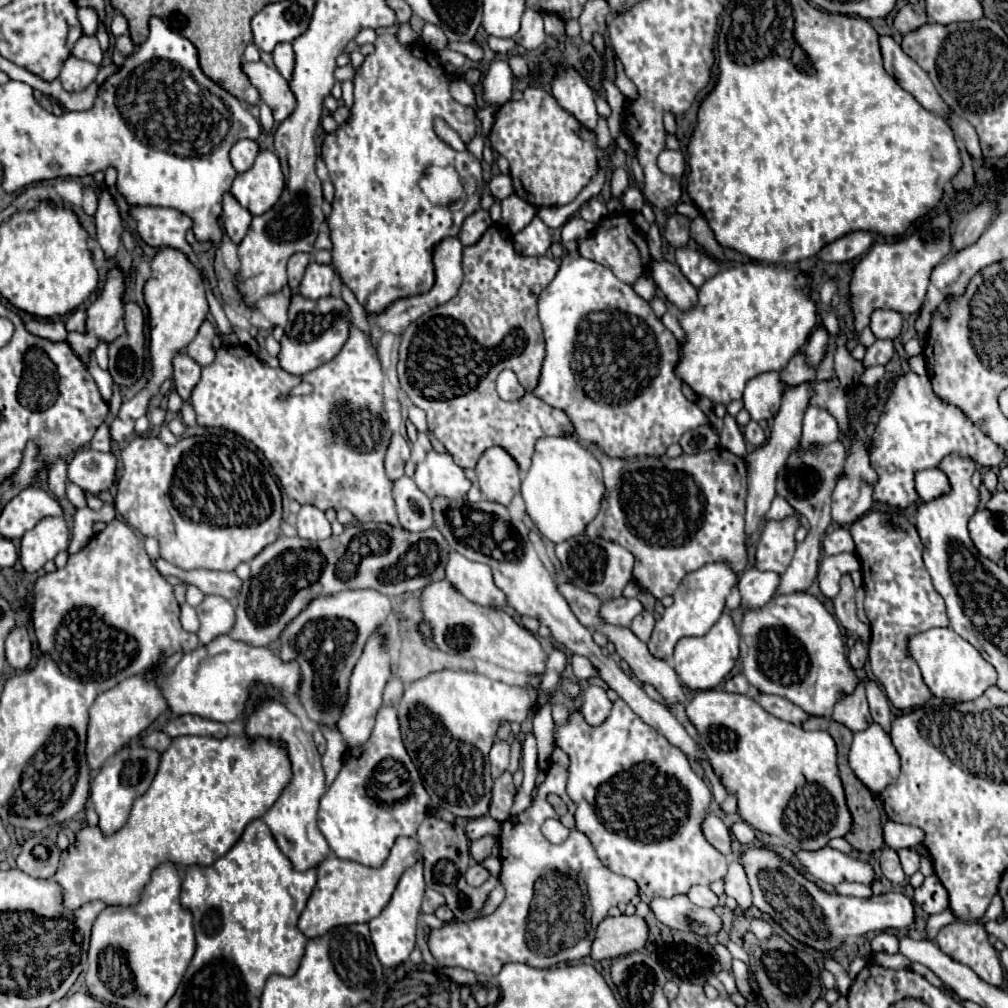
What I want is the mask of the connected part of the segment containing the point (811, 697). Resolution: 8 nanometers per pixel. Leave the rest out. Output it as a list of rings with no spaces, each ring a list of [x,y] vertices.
[[[808,592],[778,594],[760,610],[744,610],[740,662],[752,686],[790,700],[810,716],[832,716],[834,704],[858,686],[858,676],[846,658],[846,644],[838,622]]]

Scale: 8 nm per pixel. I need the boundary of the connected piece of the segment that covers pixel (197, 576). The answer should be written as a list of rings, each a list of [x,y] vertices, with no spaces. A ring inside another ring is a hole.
[[[158,558],[158,560],[152,560],[152,564],[156,566],[156,570],[162,574],[162,576],[178,576],[180,580],[186,580],[190,584],[196,584],[204,594],[218,594],[218,596],[224,596],[226,600],[232,600],[236,598],[240,586],[242,586],[242,580],[234,574],[234,572],[212,572],[212,570],[180,570],[172,564],[168,564],[164,558]]]

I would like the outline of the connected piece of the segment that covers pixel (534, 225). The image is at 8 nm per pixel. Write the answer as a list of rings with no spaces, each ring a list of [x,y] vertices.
[[[536,214],[532,222],[520,230],[520,234],[514,234],[514,246],[518,252],[526,256],[544,256],[552,244],[550,228],[542,222],[542,218]]]

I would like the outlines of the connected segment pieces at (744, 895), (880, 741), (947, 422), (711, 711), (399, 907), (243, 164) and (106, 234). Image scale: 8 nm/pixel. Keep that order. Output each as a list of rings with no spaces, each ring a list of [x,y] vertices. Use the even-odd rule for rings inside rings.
[[[732,860],[728,864],[724,886],[726,886],[726,896],[732,896],[742,910],[748,910],[752,906],[752,892],[748,886],[748,876],[744,874],[744,866],[738,860]]]
[[[872,722],[868,730],[854,734],[850,748],[850,768],[874,792],[880,794],[900,772],[900,756],[890,734]]]
[[[914,372],[898,376],[872,434],[870,464],[878,474],[874,502],[898,510],[916,504],[920,500],[914,486],[916,474],[926,468],[938,468],[948,454],[970,458],[986,468],[998,468],[1004,460],[1004,450],[996,446],[958,406],[948,406],[936,398],[926,376],[916,376]]]
[[[702,690],[688,704],[686,714],[698,730],[700,746],[708,754],[716,774],[724,778],[728,794],[736,794],[738,816],[752,828],[782,838],[790,848],[818,850],[828,844],[830,838],[850,832],[852,818],[846,808],[846,798],[836,766],[836,744],[828,732],[802,730],[792,722],[784,722],[768,714],[750,696],[730,694],[724,690]]]
[[[418,860],[414,866],[410,866],[394,894],[392,894],[392,900],[390,904],[380,912],[380,916],[372,918],[370,920],[370,934],[372,934],[372,944],[374,944],[374,950],[376,950],[376,956],[378,960],[382,962],[382,966],[388,966],[388,968],[394,968],[402,962],[408,960],[410,952],[414,950],[416,946],[416,922],[418,922],[418,914],[420,914],[420,904],[422,904],[422,896],[424,896],[424,876],[422,876],[422,870],[424,870],[424,864],[422,860]]]
[[[238,140],[230,150],[230,160],[236,172],[246,172],[258,154],[258,142],[254,140]]]
[[[104,190],[98,196],[98,210],[96,210],[96,240],[104,248],[106,256],[112,258],[120,246],[122,234],[122,218],[116,198]]]

